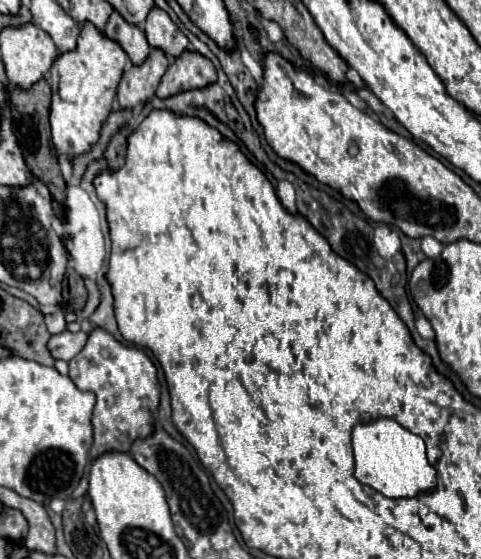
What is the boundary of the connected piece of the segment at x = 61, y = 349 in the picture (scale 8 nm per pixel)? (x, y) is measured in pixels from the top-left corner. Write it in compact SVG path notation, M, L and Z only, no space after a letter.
M65 330L57 336L51 336L49 350L57 360L67 360L69 362L73 356L77 356L85 348L87 338L89 338L89 334L83 332L83 330L79 330L77 334Z

